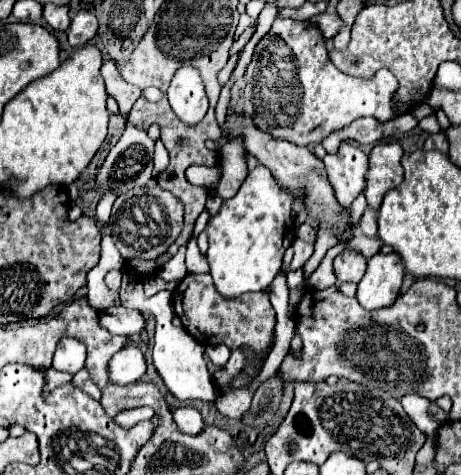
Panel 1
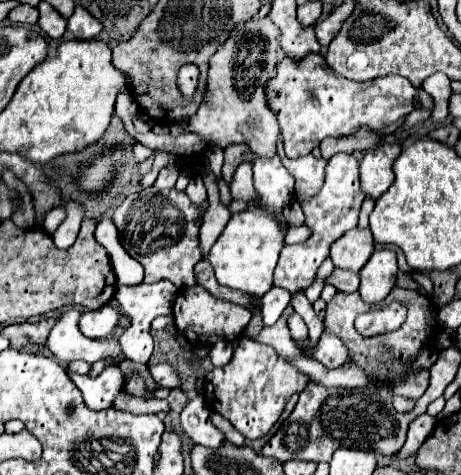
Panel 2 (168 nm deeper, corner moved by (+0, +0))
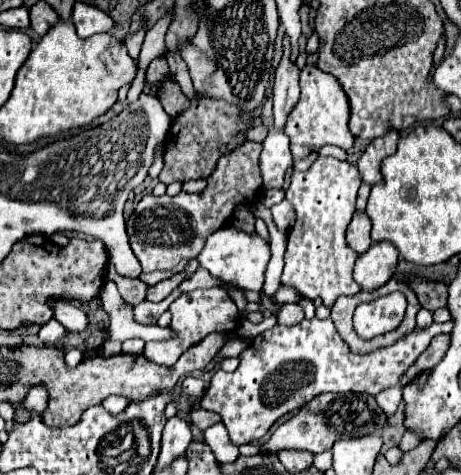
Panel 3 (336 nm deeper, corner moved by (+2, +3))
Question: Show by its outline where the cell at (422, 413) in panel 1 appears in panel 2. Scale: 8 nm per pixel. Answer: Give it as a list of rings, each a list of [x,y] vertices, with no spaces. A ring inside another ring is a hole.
[[[394,395],[392,397],[392,405],[396,407],[396,411],[400,413],[410,413],[414,409],[414,399],[408,399],[408,397],[400,397],[400,395]]]

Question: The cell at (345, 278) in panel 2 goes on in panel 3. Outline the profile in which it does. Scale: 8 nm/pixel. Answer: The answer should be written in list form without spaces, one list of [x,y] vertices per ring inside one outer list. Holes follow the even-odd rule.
[[[318,158],[310,170],[306,172],[294,172],[292,184],[286,192],[286,198],[292,202],[296,210],[296,222],[288,232],[288,248],[284,254],[284,272],[282,272],[282,284],[296,288],[302,298],[322,298],[322,304],[332,308],[338,296],[354,296],[360,292],[360,286],[352,278],[352,268],[358,258],[358,252],[352,252],[352,248],[346,242],[346,226],[352,220],[352,214],[356,210],[356,192],[360,188],[362,180],[356,170],[356,166],[348,162],[340,162],[336,158]]]

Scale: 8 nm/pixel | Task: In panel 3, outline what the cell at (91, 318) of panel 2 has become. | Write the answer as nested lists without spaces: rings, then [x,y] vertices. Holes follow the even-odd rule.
[[[52,298],[50,302],[50,308],[54,312],[54,320],[58,320],[68,332],[80,332],[88,326],[88,318],[86,314],[72,302],[66,302],[62,298]]]

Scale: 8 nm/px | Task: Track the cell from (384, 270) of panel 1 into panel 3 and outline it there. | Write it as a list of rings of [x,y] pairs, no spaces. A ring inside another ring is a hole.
[[[374,242],[354,264],[354,280],[362,290],[376,290],[384,286],[396,272],[398,250],[392,242]]]

